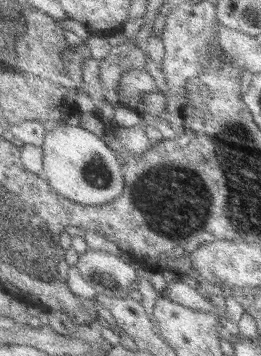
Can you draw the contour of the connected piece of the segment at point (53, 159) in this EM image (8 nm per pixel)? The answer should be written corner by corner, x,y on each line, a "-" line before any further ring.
82,126
48,127
45,140
46,179
58,194
85,206
102,206
117,200
127,188
123,162
106,139

